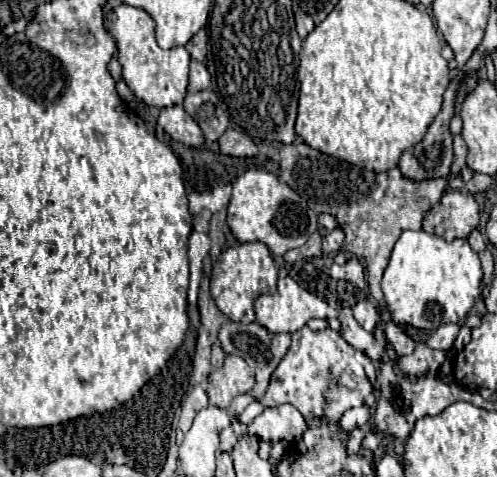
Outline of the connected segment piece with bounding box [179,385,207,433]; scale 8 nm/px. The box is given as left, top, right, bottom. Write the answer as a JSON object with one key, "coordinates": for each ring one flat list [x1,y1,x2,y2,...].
{"coordinates":[[197,385,197,387,185,397,183,407,181,407,179,429,181,429,183,433,189,431,195,415,197,415,203,407,207,407,207,393]]}

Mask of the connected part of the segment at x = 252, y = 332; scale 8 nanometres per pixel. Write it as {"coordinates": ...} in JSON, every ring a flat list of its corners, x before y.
{"coordinates":[[229,321,229,323,225,323,225,325,221,327,219,341,221,341,225,353,243,357,243,359,249,363,249,367,255,371,257,383,255,383,251,389,251,395,253,395,253,399,261,399,263,393,265,393,265,389,267,389,267,385,269,385,271,373,275,371,275,367,279,365,279,361,283,359,283,355,287,353,289,345,291,345,291,335,289,335,289,333,279,333,279,335,275,335,275,333,267,331,267,329,265,329,263,325,259,325,259,323,243,325,243,323,233,323,233,321]]}

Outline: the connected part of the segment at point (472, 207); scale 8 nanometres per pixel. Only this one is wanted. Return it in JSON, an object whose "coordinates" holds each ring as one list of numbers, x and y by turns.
{"coordinates":[[449,189,441,201,425,215,423,229,445,241,467,239,479,225,479,205,471,193]]}

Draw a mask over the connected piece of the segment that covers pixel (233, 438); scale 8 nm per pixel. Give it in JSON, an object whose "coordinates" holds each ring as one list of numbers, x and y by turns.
{"coordinates":[[233,427,223,429,219,435,220,450,223,452,231,452,233,447,237,444,237,433,233,431]]}

